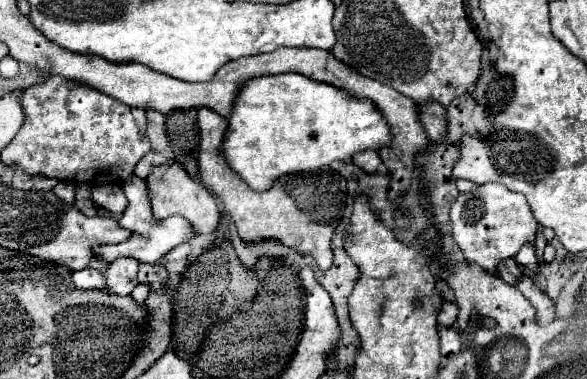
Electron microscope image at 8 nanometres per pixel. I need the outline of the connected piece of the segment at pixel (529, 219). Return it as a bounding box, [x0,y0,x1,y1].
[451,184,537,272]

